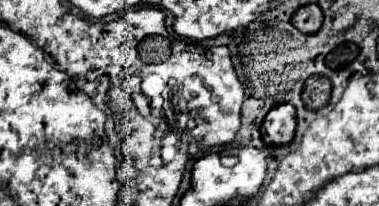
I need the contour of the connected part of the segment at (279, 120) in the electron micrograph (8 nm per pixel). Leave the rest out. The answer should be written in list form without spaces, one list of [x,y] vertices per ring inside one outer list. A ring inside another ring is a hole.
[[[290,104],[274,106],[264,122],[262,122],[262,140],[266,146],[288,146],[294,138],[294,128],[296,128],[296,110]]]

